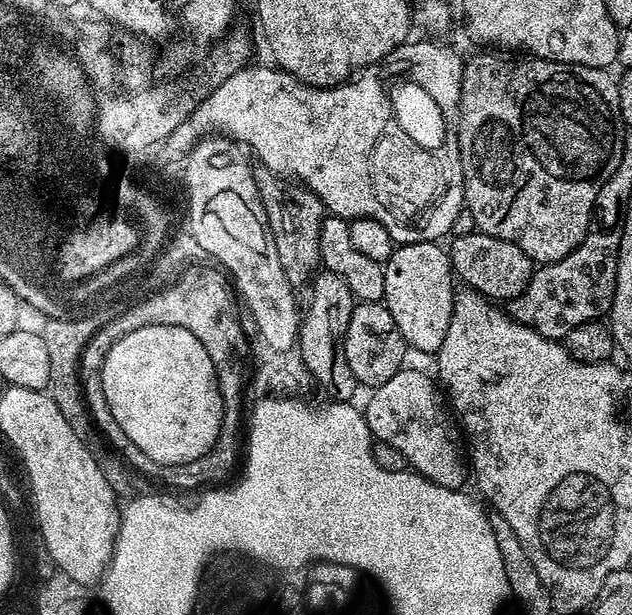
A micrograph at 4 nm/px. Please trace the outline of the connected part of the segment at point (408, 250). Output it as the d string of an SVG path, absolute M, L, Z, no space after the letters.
M423 238L417 244L402 244L394 247L393 253L385 261L385 309L395 318L399 334L406 345L417 352L435 354L447 338L447 326L451 326L451 310L455 295L455 273L449 263L449 254L444 247L428 244Z

